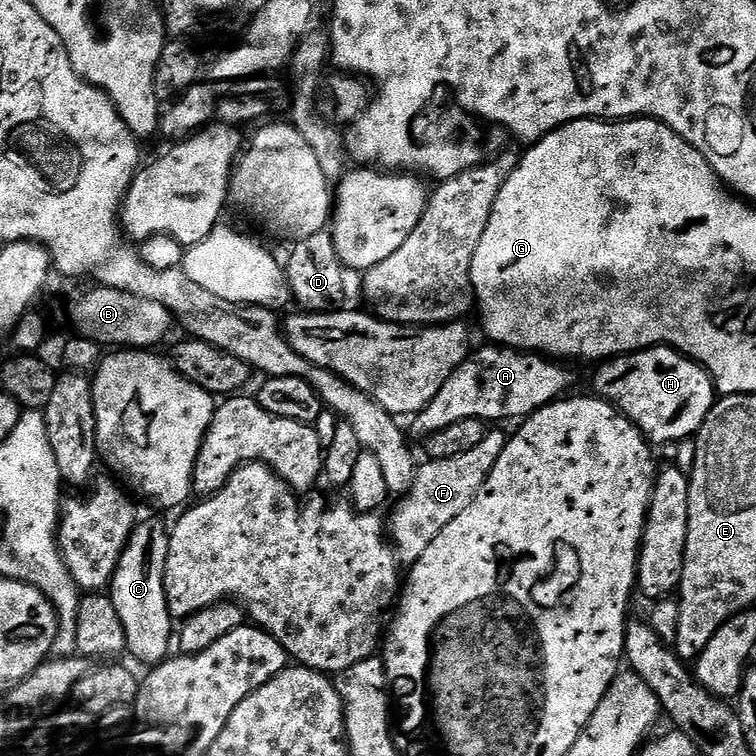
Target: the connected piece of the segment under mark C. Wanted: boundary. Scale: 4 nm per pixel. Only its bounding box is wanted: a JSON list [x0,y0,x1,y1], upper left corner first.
[110,519,174,666]

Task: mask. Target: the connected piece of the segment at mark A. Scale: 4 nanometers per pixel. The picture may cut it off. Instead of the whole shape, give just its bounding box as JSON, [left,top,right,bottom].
[411,346,568,437]

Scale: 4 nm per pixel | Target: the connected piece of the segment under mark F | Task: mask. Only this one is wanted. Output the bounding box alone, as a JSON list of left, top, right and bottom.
[390,430,508,566]

